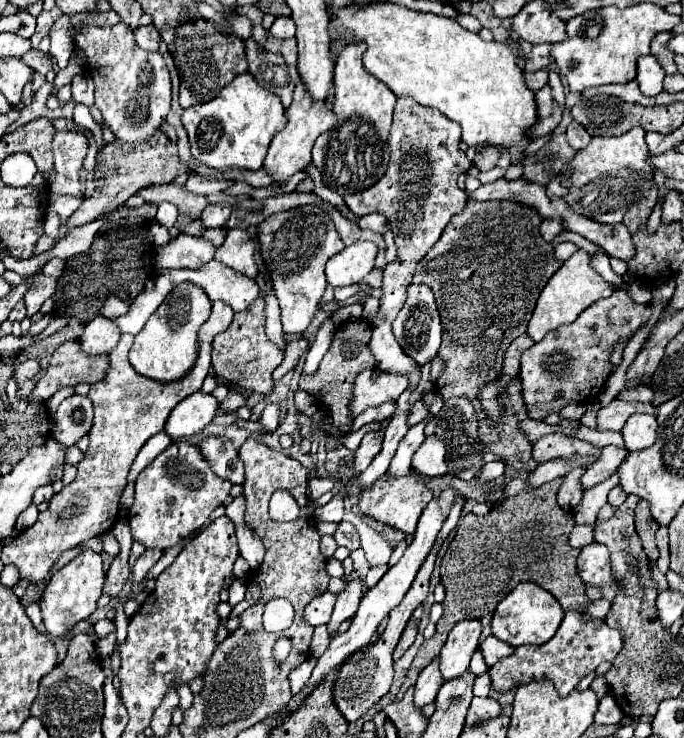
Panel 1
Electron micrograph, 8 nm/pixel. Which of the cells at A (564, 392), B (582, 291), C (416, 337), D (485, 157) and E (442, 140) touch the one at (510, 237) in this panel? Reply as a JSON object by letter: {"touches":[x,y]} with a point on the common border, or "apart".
{"A":{"touches":[522,397]},"B":{"touches":[538,295]},"C":{"touches":[437,310]},"D":"apart","E":{"touches":[437,240]}}

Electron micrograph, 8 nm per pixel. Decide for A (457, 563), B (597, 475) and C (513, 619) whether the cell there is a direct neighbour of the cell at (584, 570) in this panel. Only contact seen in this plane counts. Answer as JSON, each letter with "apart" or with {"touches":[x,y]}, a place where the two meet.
{"A":{"touches":[576,570]},"B":"apart","C":"apart"}

